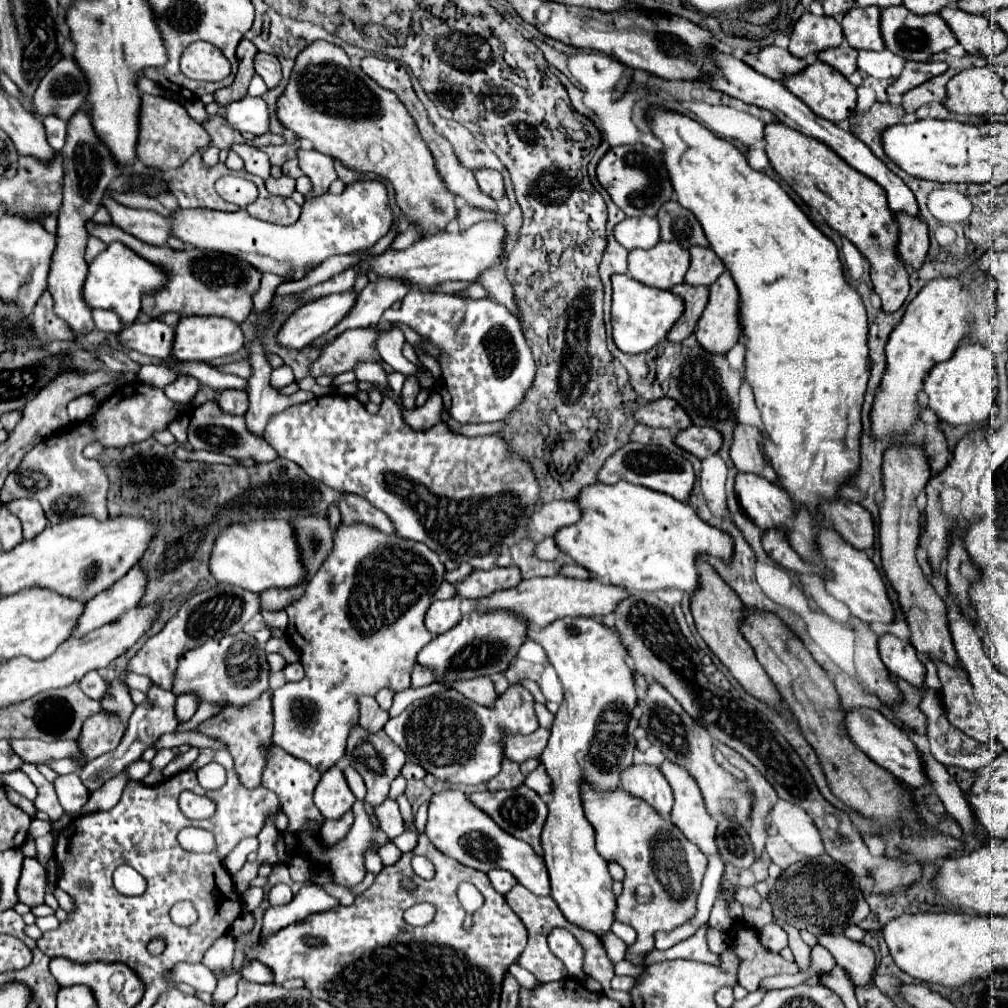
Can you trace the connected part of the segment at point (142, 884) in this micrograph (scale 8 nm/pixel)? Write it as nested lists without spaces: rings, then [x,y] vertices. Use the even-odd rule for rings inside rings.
[[[121,865],[115,870],[113,883],[117,891],[126,896],[142,895],[147,888],[145,878],[127,865]]]

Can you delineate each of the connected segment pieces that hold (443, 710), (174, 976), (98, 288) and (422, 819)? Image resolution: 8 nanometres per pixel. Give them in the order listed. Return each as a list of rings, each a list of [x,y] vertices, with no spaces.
[[[523,686],[507,688],[507,692],[497,698],[493,708],[473,704],[471,700],[461,696],[457,690],[445,690],[443,694],[435,694],[435,696],[413,702],[409,708],[405,708],[403,714],[399,714],[397,718],[391,718],[385,724],[385,732],[405,752],[409,762],[423,766],[437,780],[475,786],[475,784],[491,780],[500,772],[501,762],[505,756],[502,744],[499,742],[504,734],[531,734],[539,728],[537,716],[533,712],[533,702],[535,702],[533,696]]]
[[[179,962],[177,966],[173,966],[169,970],[169,976],[167,976],[169,982],[175,982],[175,984],[189,984],[193,986],[197,992],[207,992],[207,994],[213,994],[215,986],[217,986],[217,980],[213,976],[213,972],[203,966],[203,964],[187,964],[187,962]]]
[[[111,242],[107,250],[101,252],[89,264],[89,276],[83,288],[83,296],[89,308],[103,308],[103,310],[117,312],[123,324],[121,330],[125,330],[135,322],[141,310],[141,298],[147,294],[159,292],[161,288],[167,286],[167,282],[169,282],[169,274],[161,266],[151,264],[149,260],[141,258],[121,242]]]
[[[429,801],[423,803],[417,813],[415,814],[415,830],[421,834],[425,830],[426,822],[427,822],[427,811],[428,811]]]

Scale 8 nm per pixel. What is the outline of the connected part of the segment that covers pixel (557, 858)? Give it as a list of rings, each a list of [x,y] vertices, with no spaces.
[[[595,618],[557,620],[545,628],[531,628],[527,636],[543,646],[551,666],[557,670],[557,676],[565,688],[565,698],[559,706],[559,712],[555,714],[549,744],[541,754],[541,762],[545,764],[547,774],[553,780],[553,800],[549,802],[549,816],[543,828],[543,850],[551,878],[551,898],[557,902],[559,910],[571,924],[593,932],[597,938],[603,938],[607,932],[611,932],[611,926],[615,922],[617,902],[611,890],[613,880],[607,870],[607,860],[601,858],[595,850],[595,832],[583,814],[579,786],[587,778],[587,782],[601,790],[617,788],[621,768],[627,768],[633,762],[633,732],[637,728],[637,718],[633,716],[633,710],[637,706],[637,694],[633,684],[635,670],[627,664],[627,648],[623,646],[619,632],[607,628]]]

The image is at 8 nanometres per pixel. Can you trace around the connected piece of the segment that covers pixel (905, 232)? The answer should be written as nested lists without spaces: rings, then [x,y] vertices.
[[[897,216],[899,236],[897,236],[897,256],[905,266],[913,270],[921,268],[929,250],[929,230],[919,218],[913,220],[911,216]]]

